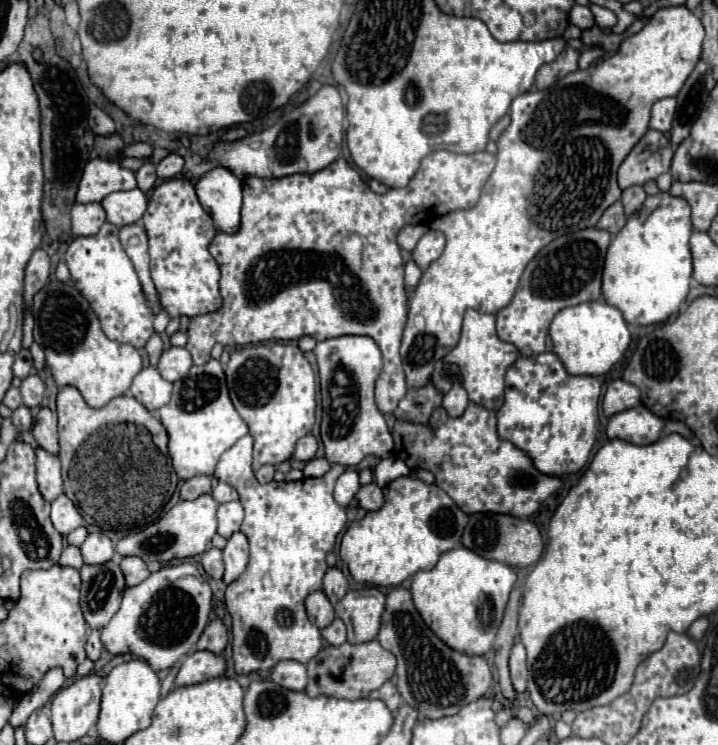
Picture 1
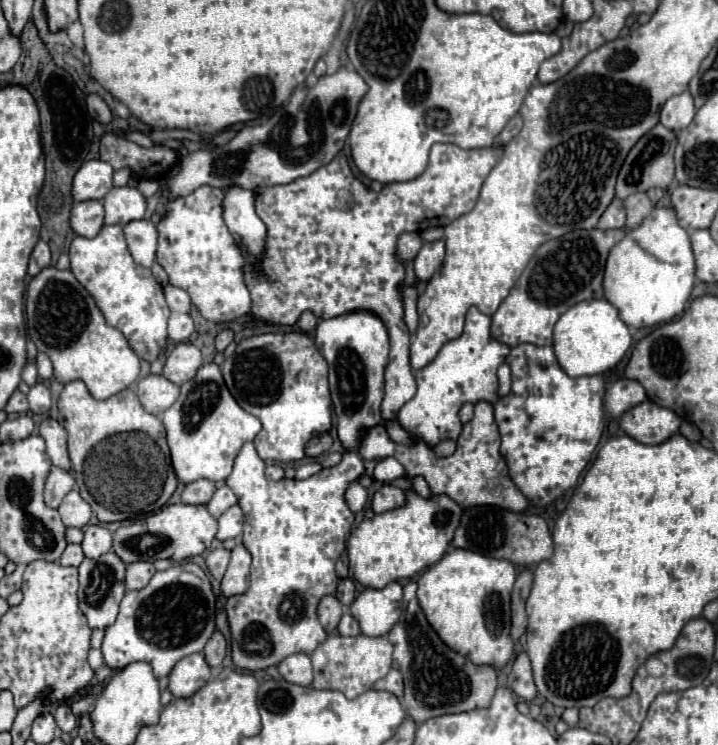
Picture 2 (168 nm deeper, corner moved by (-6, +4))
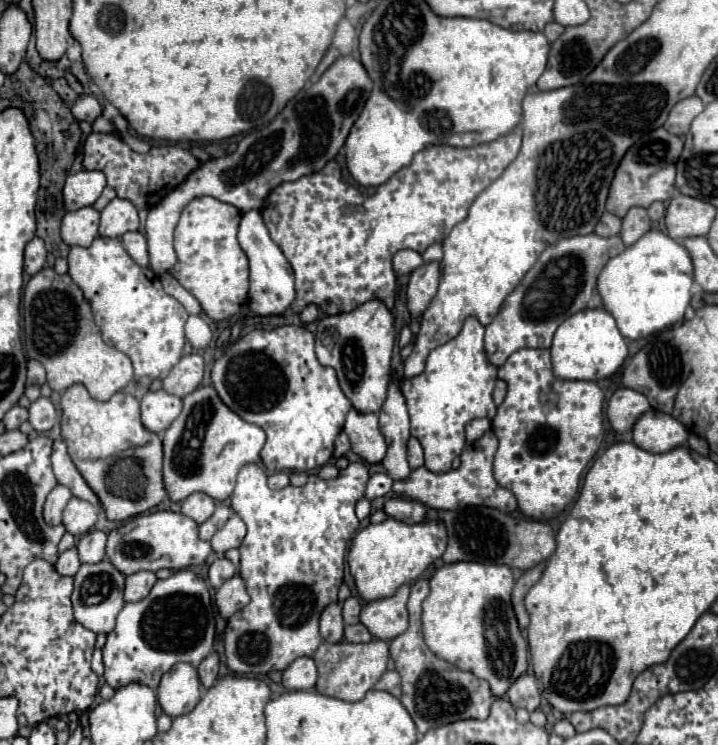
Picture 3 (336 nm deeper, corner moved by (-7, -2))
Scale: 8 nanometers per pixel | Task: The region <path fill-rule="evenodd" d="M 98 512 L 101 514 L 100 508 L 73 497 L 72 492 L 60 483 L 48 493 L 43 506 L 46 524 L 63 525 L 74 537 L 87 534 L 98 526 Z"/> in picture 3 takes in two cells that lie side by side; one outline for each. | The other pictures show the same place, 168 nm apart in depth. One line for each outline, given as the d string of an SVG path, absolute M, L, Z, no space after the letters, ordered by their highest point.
M58 483L57 486L48 493L43 506L43 517L46 524L50 526L61 525L66 505L68 505L68 502L72 498L72 492L70 492L66 486Z
M73 497L66 505L61 525L66 529L66 532L69 532L74 537L87 534L87 532L98 526L96 524L98 512L101 514L100 508Z

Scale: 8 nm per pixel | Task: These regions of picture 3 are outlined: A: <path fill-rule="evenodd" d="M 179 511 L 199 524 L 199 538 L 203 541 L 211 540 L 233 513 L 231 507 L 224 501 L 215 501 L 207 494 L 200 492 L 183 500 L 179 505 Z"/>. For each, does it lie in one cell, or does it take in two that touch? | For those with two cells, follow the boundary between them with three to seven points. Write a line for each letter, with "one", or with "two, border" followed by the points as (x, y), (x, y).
A: two, border (215, 501), (213, 513), (199, 525)

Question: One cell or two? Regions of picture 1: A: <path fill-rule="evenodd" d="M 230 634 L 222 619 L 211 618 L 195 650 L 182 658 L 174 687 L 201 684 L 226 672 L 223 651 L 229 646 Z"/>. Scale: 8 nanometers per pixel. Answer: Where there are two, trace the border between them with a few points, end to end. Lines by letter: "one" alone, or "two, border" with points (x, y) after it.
A: two, border (195, 650), (205, 649), (221, 655)

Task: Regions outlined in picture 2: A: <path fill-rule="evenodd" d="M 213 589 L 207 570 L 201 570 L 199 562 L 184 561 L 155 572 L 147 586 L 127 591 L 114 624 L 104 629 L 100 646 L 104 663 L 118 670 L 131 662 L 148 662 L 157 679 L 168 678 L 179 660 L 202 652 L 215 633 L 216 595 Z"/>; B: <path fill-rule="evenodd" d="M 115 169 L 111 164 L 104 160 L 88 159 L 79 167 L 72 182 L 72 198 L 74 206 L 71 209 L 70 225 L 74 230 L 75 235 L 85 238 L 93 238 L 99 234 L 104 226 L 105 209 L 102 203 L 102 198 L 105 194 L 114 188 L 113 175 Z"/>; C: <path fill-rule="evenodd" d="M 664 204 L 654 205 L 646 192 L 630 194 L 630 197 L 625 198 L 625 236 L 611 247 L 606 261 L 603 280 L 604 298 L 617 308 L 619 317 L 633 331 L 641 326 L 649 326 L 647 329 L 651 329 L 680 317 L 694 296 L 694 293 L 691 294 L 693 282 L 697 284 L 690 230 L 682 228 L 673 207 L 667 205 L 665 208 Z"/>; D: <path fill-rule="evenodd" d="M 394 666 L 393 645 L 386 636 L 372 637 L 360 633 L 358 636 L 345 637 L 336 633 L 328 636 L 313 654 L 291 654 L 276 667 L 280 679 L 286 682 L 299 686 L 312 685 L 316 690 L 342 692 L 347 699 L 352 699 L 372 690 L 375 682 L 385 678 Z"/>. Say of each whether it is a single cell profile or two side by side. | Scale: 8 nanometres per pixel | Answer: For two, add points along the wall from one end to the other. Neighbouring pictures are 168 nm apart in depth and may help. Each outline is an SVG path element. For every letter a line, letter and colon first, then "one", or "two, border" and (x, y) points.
A: one
B: two, border (101, 201), (99, 199), (84, 199), (74, 203)
C: two, border (654, 205), (637, 225), (632, 229), (625, 230)
D: two, border (310, 655), (309, 659), (313, 674), (312, 684)

